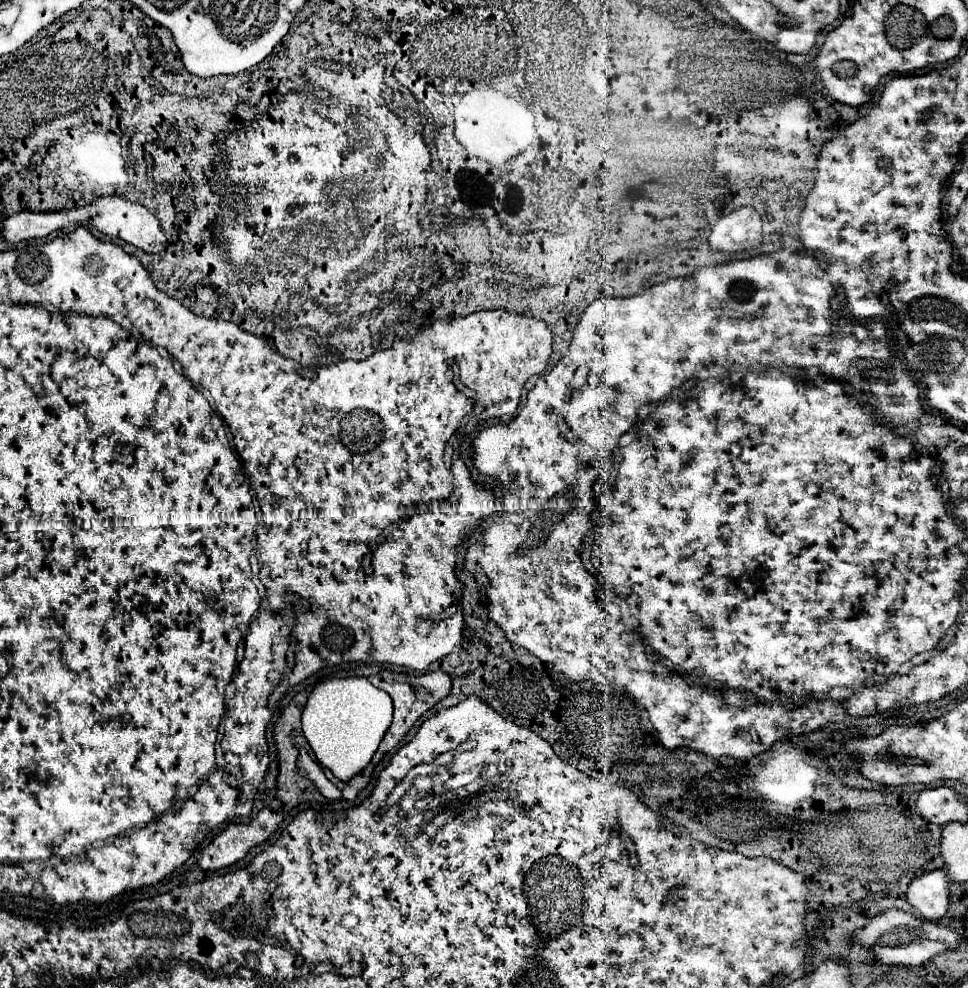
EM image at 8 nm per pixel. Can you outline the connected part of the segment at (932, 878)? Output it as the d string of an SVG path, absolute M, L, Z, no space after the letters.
M941 869L915 877L905 893L907 903L927 921L941 919L949 905L949 883Z

